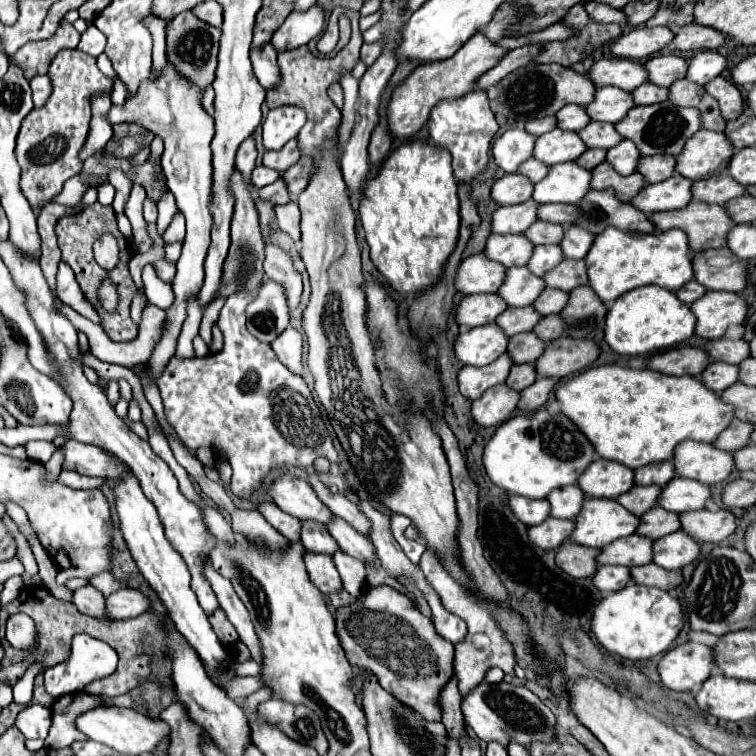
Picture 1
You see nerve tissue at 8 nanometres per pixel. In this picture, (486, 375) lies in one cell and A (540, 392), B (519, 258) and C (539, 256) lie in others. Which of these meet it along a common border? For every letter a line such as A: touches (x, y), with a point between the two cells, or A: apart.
A: apart
B: apart
C: apart

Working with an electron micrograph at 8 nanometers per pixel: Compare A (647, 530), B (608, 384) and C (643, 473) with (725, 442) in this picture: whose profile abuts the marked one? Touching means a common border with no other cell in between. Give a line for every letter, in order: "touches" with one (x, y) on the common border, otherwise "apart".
A: apart
B: touches (722, 431)
C: apart

